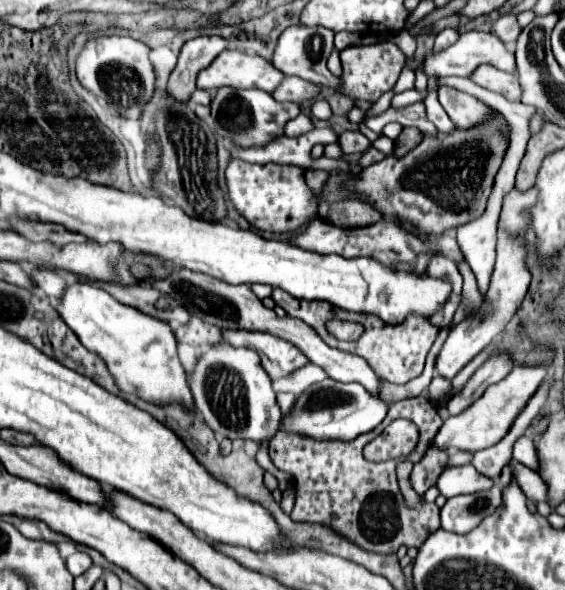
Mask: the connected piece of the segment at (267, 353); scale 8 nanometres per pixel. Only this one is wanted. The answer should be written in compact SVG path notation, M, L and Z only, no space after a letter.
M226 330L224 340L228 340L232 346L246 346L262 354L260 356L262 366L272 380L284 378L290 372L308 364L308 358L296 346L272 334L248 332L248 330Z

